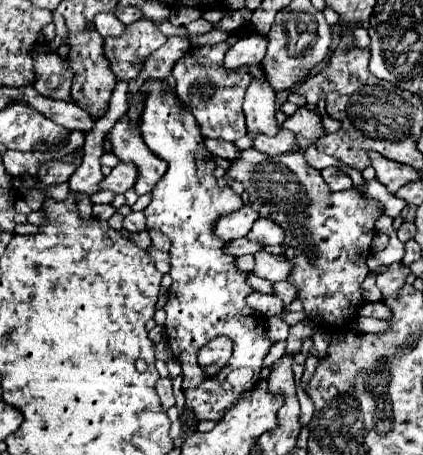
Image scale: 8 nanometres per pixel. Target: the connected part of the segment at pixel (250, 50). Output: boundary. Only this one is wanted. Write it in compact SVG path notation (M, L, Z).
M243 35L239 37L239 41L227 51L225 55L225 69L237 69L243 65L257 65L263 61L265 57L265 49L267 49L269 39L265 35Z

